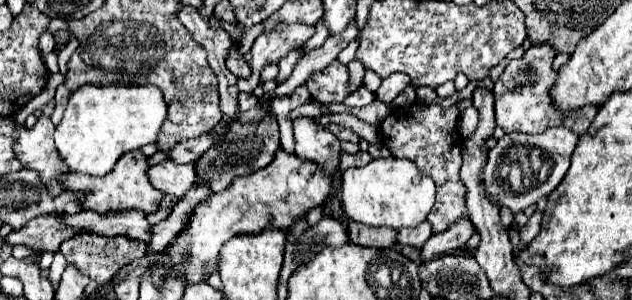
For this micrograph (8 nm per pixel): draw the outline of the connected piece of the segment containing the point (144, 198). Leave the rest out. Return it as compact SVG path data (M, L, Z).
M141 150L129 152L125 156L119 158L117 166L113 168L113 172L105 174L105 178L89 178L85 174L77 174L77 172L69 172L65 176L61 176L61 184L73 192L81 190L81 192L91 192L83 198L83 206L87 210L95 210L99 214L107 214L107 212L119 212L119 210L141 210L145 214L157 212L159 202L161 202L161 192L157 188L153 188L153 184L147 178L147 170L151 168L149 164L149 156L145 156Z

